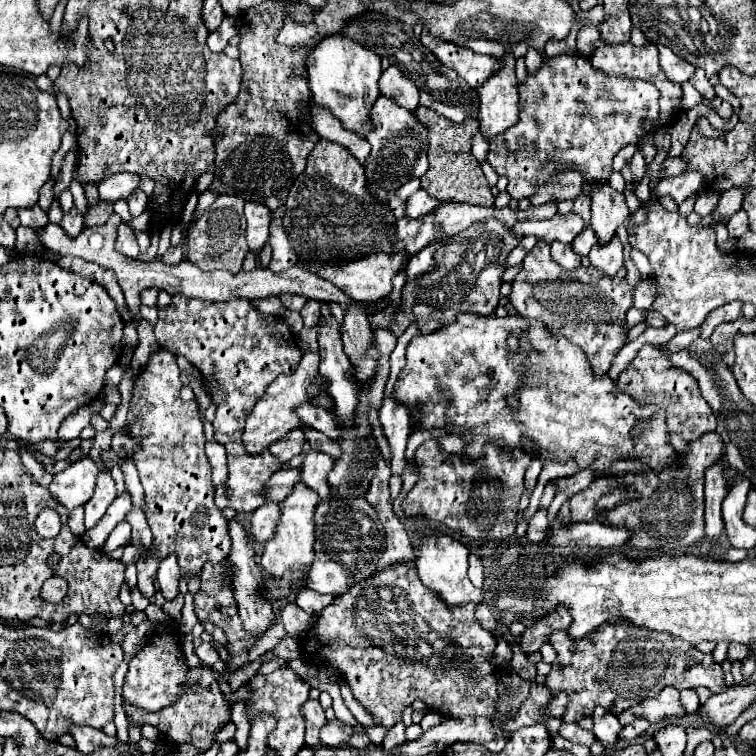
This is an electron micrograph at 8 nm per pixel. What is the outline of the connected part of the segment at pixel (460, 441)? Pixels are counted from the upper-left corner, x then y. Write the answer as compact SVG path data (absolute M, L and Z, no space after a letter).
M451 434L448 437L439 439L441 449L447 453L461 453L465 447L465 441L462 434Z

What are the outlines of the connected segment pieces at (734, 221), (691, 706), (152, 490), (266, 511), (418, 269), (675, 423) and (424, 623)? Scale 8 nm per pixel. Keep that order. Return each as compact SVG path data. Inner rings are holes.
M739 210L735 216L731 216L731 220L729 220L729 224L727 224L727 230L729 230L729 234L731 234L733 238L743 236L743 234L749 230L749 226L747 226L747 214L745 214L743 210Z
M683 690L683 692L681 692L681 700L683 700L687 712L695 712L695 710L699 710L699 706L701 706L695 690Z
M161 348L133 384L125 434L139 438L139 450L131 454L145 490L145 518L153 532L153 554L161 560L175 552L183 576L195 576L205 562L223 562L231 550L227 518L215 506L211 466L203 452L205 432L197 416L197 402L179 398L181 382L175 356Z
M265 502L263 506L259 506L255 510L255 514L251 516L251 528L249 534L255 542L267 542L277 526L279 520L279 502Z
M425 246L419 254L411 256L409 264L407 264L407 278L415 278L415 276L421 276L425 272L431 272L433 268L433 252L435 248L433 246Z
M647 344L637 352L633 362L619 374L617 388L631 394L639 404L657 404L665 408L669 432L675 432L685 440L697 440L699 436L715 430L715 414L705 404L697 388L697 380L683 368L673 366L671 360L667 360L667 356L663 356L663 352L655 346Z
M393 564L391 568L379 570L367 580L351 586L343 596L337 596L333 604L329 604L311 624L307 636L301 642L301 654L309 658L311 664L329 664L341 670L341 676L347 680L355 700L375 718L379 726L387 730L393 724L401 722L401 714L407 706L411 706L415 700L423 700L429 710L443 716L487 716L495 724L503 722L503 730L507 732L515 732L523 726L541 722L551 734L557 734L561 720L549 716L547 712L547 706L553 698L547 686L537 686L533 682L531 696L523 702L517 716L499 716L495 712L499 670L491 670L489 662L495 650L495 638L475 622L473 614L475 604L469 602L461 608L449 610L447 604L439 600L439 596L421 584L415 568L407 568L407 564Z

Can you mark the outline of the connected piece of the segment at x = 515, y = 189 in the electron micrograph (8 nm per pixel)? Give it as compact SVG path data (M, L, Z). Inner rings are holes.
M559 54L559 56L553 56L553 58L547 58L543 60L541 68L535 72L535 74L527 74L527 78L523 82L519 82L519 122L513 124L507 132L495 136L495 140L489 140L489 152L487 152L487 162L493 166L493 170L499 174L499 176L507 176L509 178L509 186L507 186L507 192L519 200L519 198L529 198L535 194L535 188L539 184L545 184L551 176L563 172L563 170L577 170L579 174L583 174L589 182L601 182L601 180L609 180L611 176L611 164L613 164L613 158L615 154L625 146L625 144L637 144L639 138L643 134L647 134L643 130L643 122L657 122L659 120L659 90L651 84L651 82L643 82L643 80L629 80L629 78L609 78L601 72L597 72L589 60L581 54Z

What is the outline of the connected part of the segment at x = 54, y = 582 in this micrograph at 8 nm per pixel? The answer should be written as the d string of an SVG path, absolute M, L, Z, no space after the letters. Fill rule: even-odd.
M59 576L49 578L41 588L41 598L45 602L55 604L55 602L61 602L65 596L67 596L67 582L63 578L59 578Z

